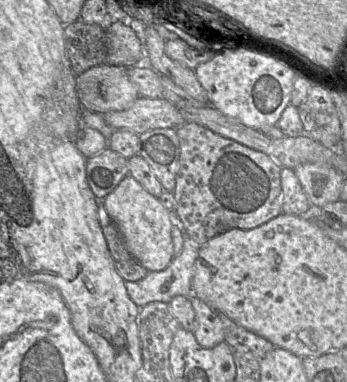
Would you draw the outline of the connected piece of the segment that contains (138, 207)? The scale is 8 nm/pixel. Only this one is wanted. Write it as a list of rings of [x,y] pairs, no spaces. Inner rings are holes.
[[[132,176],[123,179],[102,203],[114,221],[132,257],[149,271],[162,271],[174,258],[171,213],[159,198],[147,192]]]

